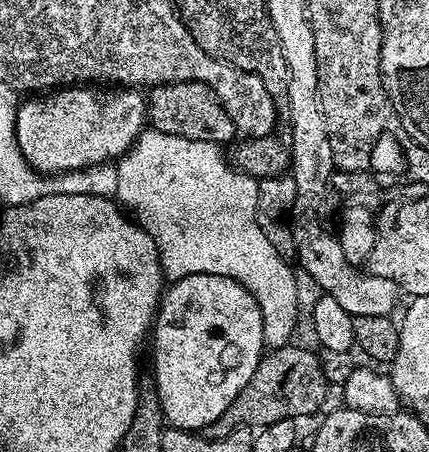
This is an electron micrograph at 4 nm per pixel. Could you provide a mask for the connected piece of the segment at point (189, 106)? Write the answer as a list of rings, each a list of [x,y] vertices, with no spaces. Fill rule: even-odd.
[[[169,82],[163,86],[151,86],[145,100],[149,125],[168,136],[184,136],[184,140],[204,140],[215,144],[235,141],[232,116],[228,116],[224,104],[206,82]]]

